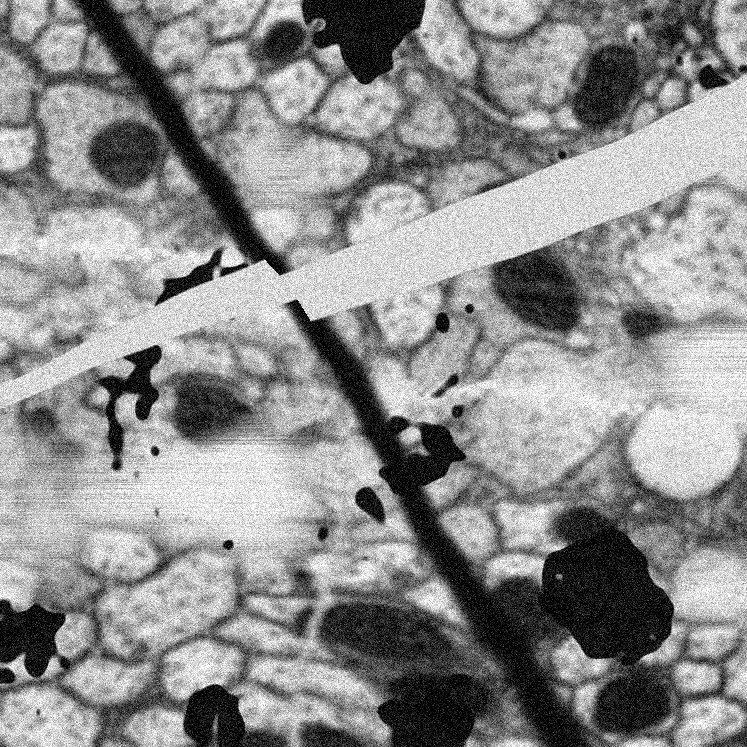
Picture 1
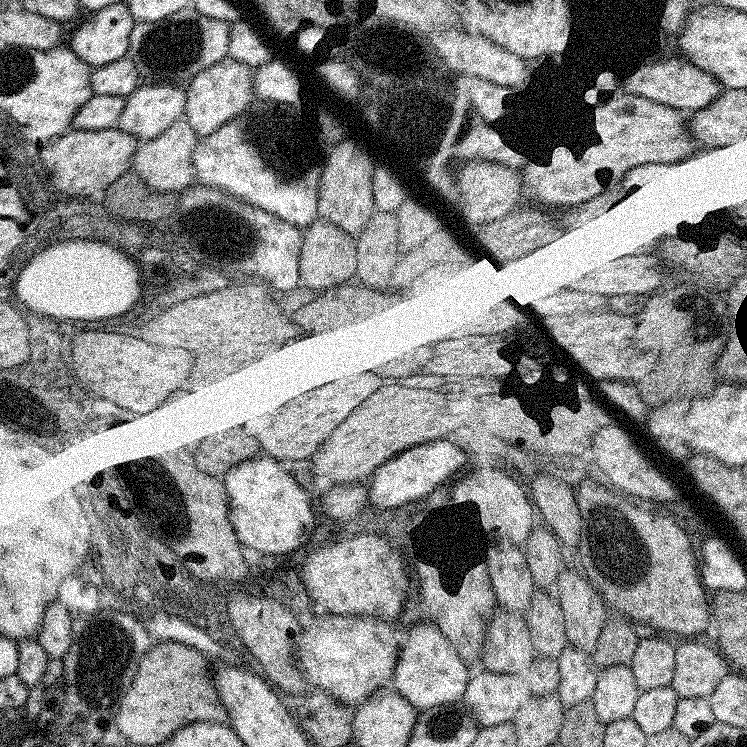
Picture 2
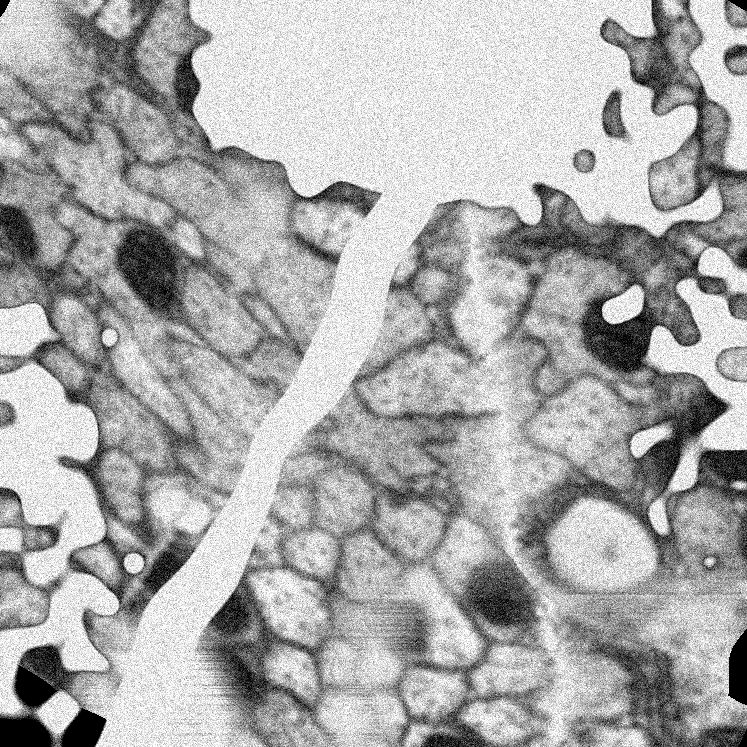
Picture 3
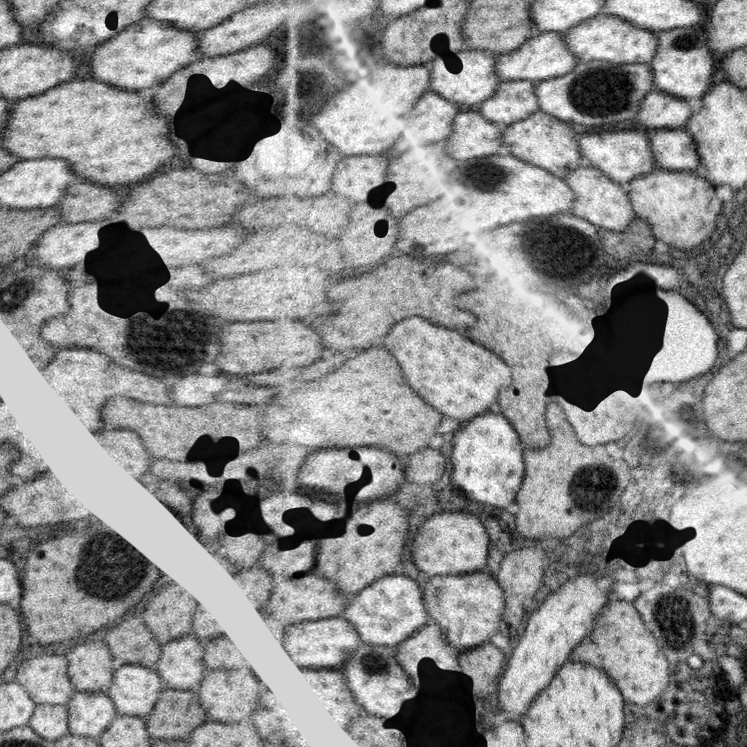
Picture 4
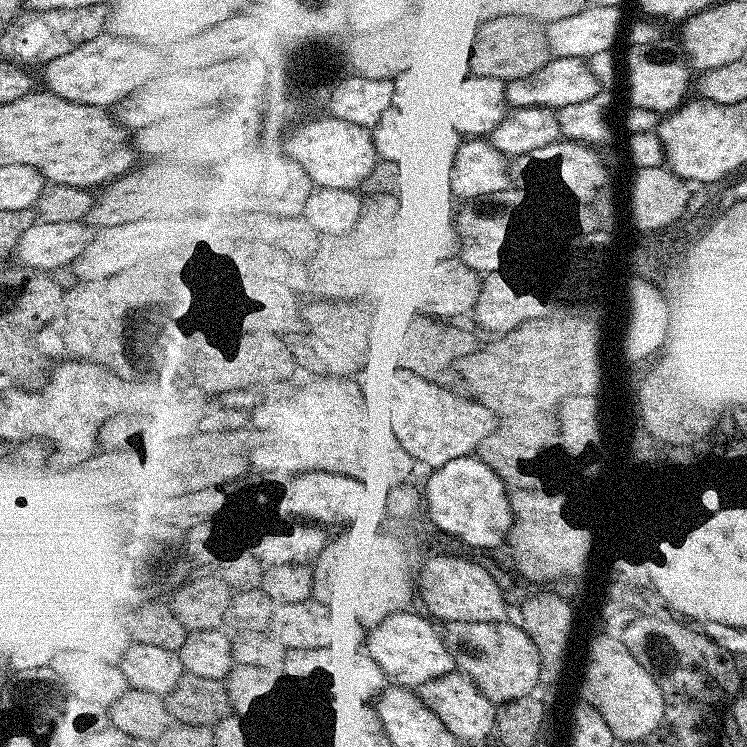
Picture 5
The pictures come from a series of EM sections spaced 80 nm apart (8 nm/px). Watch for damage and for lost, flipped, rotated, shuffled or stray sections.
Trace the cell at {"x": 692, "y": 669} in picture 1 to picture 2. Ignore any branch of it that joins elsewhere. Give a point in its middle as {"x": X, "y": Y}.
{"x": 119, "y": 78}

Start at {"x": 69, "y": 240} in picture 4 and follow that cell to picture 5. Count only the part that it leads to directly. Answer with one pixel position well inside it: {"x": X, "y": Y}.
{"x": 43, "y": 246}

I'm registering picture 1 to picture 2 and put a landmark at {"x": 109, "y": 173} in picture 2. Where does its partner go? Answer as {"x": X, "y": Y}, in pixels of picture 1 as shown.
{"x": 681, "y": 571}

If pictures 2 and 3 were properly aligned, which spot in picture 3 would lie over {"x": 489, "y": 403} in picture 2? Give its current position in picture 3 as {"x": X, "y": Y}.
{"x": 236, "y": 244}

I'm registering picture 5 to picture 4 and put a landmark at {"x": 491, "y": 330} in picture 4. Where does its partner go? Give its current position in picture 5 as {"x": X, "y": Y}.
{"x": 488, "y": 389}

